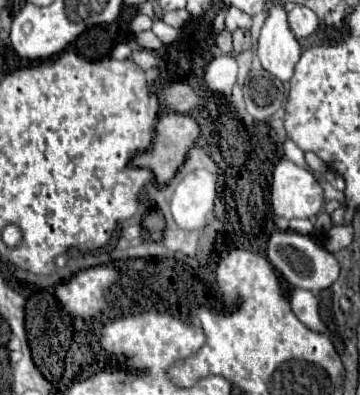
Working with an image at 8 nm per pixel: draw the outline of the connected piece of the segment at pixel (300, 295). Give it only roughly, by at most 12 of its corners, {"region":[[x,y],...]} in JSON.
{"region":[[295,288],[291,308],[307,328],[327,332],[313,292]]}

